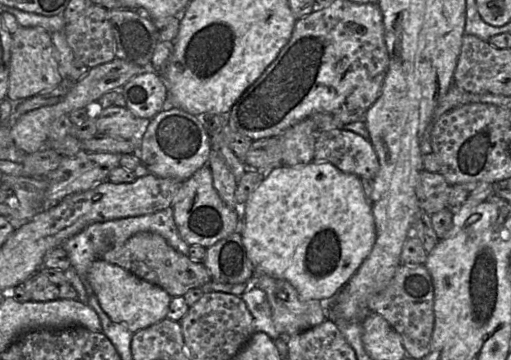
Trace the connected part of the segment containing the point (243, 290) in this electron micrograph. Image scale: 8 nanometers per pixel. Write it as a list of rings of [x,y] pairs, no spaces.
[[[210,281],[200,287],[204,292],[223,292],[240,296],[252,315],[253,332],[264,332],[273,340],[282,337],[272,319],[271,306],[266,293],[250,282],[224,284]]]

